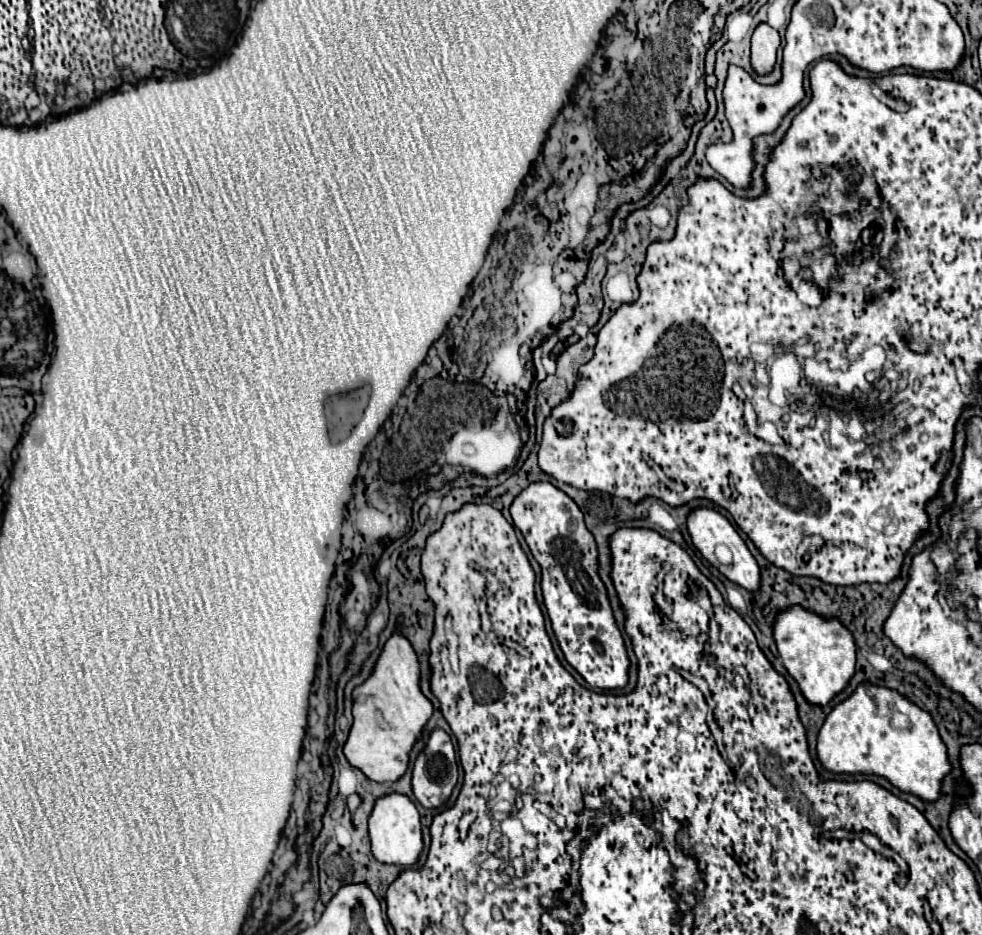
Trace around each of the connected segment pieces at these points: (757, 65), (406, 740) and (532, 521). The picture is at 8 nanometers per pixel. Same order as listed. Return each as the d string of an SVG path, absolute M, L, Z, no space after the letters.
M767 23L757 25L751 39L751 69L757 75L767 75L773 71L779 49L779 33Z
M395 633L375 665L371 677L353 691L353 727L345 743L347 761L371 781L395 783L409 765L409 753L433 715L433 703L421 693L421 671L411 643Z
M549 481L531 483L511 505L511 517L521 529L533 557L543 569L545 607L569 665L597 689L623 689L629 683L629 655L615 623L605 583L599 577L595 537L583 523L577 503Z

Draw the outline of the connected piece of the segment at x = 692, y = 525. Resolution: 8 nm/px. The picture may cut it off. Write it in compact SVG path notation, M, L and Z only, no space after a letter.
M701 507L697 511L693 511L687 519L687 527L693 539L693 545L699 549L699 553L713 565L717 567L729 581L741 585L747 591L759 591L759 565L755 561L755 557L751 555L751 551L747 549L745 541L741 539L741 535L733 529L733 525L717 511Z

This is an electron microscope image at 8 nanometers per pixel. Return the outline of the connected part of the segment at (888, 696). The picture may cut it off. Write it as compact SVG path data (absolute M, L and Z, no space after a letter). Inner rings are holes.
M871 683L859 685L847 701L839 703L827 715L827 719L819 731L819 737L817 737L817 757L823 765L823 769L833 775L843 775L843 773L845 775L859 775L859 773L861 775L879 775L879 777L885 777L899 791L911 793L927 803L939 799L941 783L943 783L945 775L951 773L947 747L945 747L941 735L937 733L937 727L935 727L931 715L925 713L923 709L919 709L917 705L913 705L911 701L907 701L897 691L885 689L885 687L875 687ZM897 711L905 713L911 719L913 729L895 729L891 725L891 717Z

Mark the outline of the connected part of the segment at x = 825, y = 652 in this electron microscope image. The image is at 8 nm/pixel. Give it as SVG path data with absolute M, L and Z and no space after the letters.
M795 605L777 615L775 641L787 673L797 681L801 695L811 705L827 705L855 675L855 641L849 629L835 619L823 619Z

